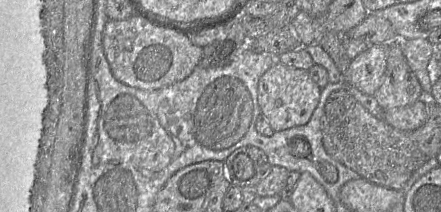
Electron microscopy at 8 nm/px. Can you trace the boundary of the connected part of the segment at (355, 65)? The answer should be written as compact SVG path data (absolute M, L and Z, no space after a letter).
M370 45L351 60L343 80L363 93L374 96L385 75L388 47L389 45Z

